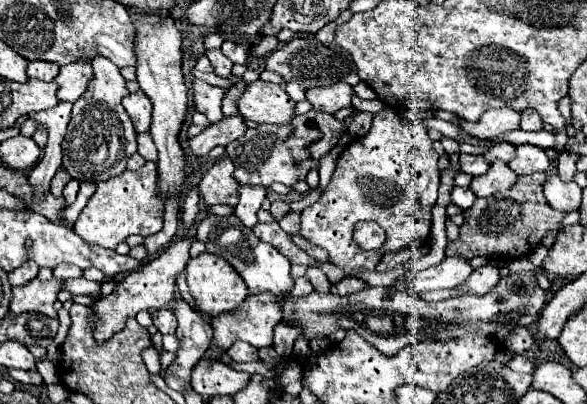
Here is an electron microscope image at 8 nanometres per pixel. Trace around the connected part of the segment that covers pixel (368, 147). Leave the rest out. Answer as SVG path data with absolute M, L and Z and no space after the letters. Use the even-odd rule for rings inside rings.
M384 106L378 114L374 114L372 128L366 136L354 140L336 160L336 170L332 174L330 184L322 192L320 200L312 206L302 210L302 222L300 222L300 234L310 240L312 244L324 248L328 252L328 262L342 268L344 276L352 276L354 270L374 270L380 262L382 254L386 252L398 252L414 242L414 248L424 246L430 238L430 218L432 218L432 206L436 204L440 188L440 172L438 172L438 154L432 148L432 140L428 138L428 130L424 122L416 120L404 120L400 118L392 108ZM360 220L372 220L378 222L386 232L386 242L382 244L382 250L366 252L362 250L352 234L354 226Z

